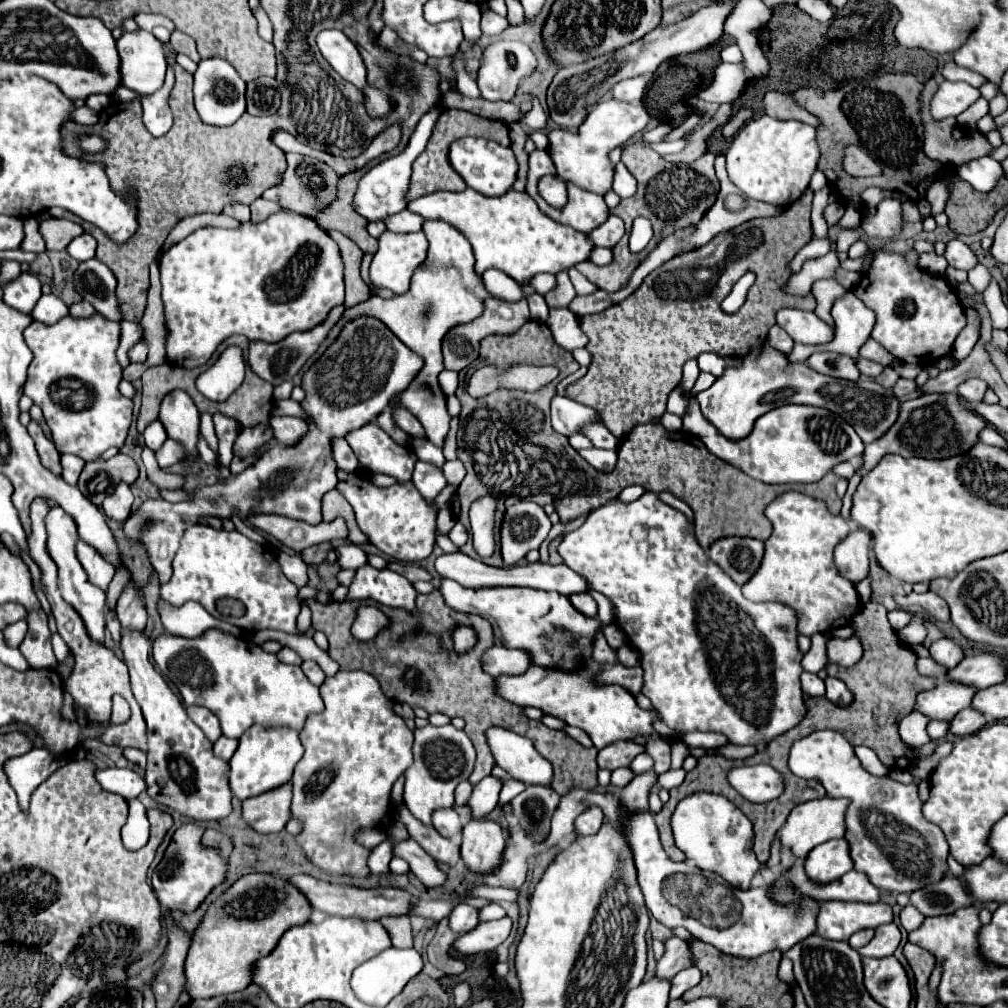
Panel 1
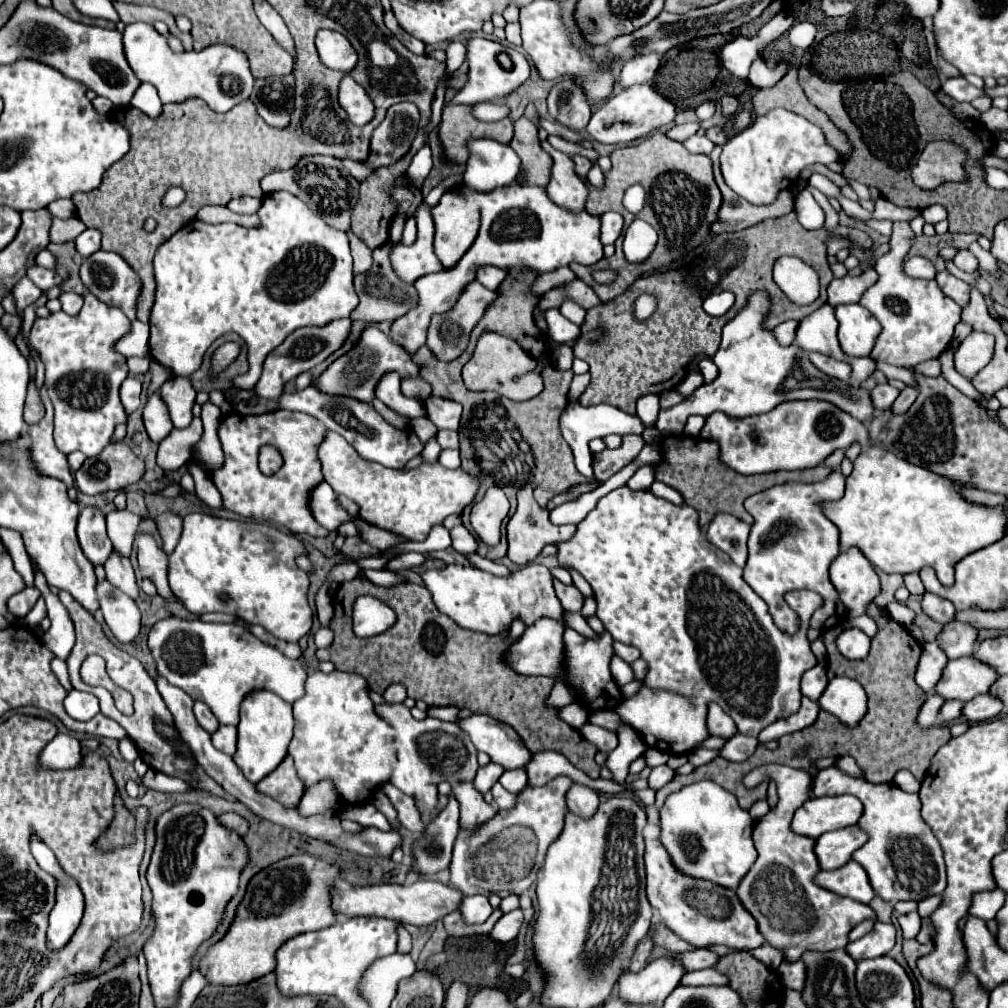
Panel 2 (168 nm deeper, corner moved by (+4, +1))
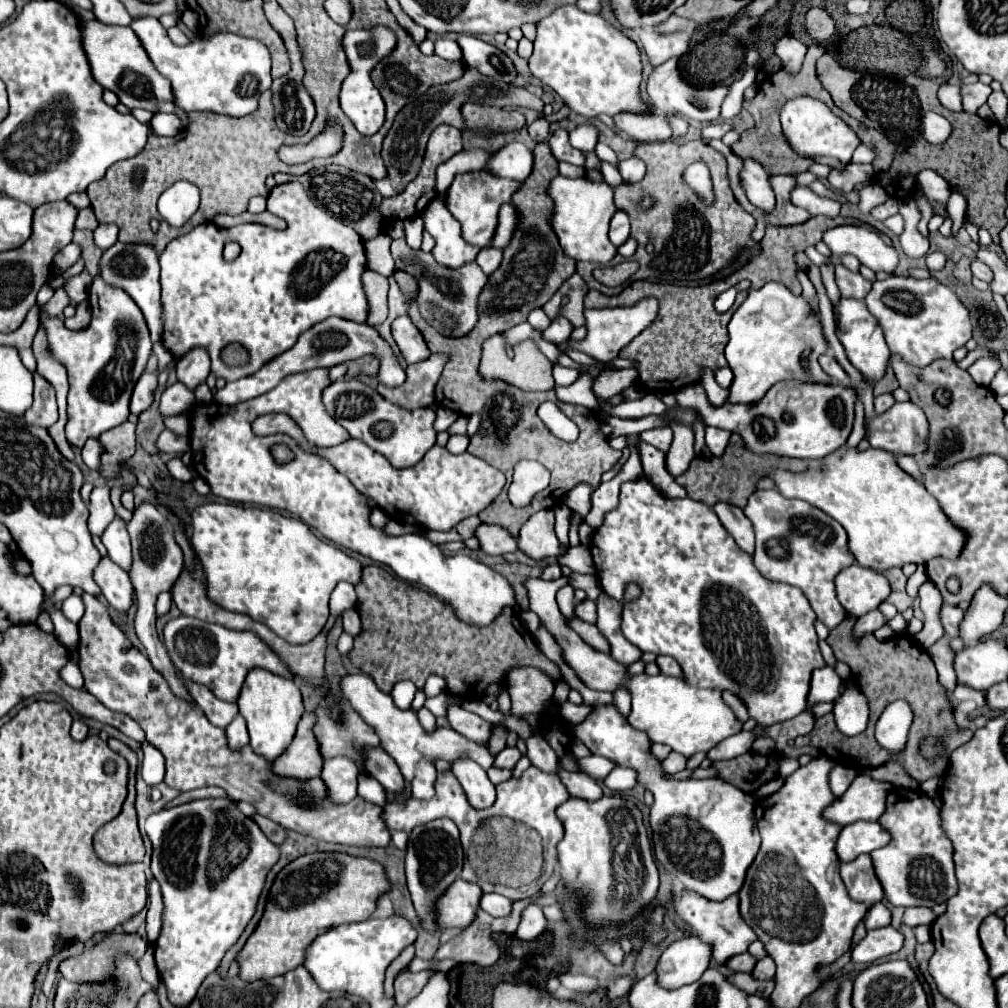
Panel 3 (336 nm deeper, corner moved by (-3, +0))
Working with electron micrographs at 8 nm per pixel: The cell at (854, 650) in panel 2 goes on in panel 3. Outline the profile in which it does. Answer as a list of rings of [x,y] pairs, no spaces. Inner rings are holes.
[[[874,609],[874,611],[870,611],[858,619],[858,623],[854,627],[854,635],[860,637],[864,633],[872,633],[872,631],[880,629],[884,623],[886,623],[886,617],[880,613],[880,609]]]

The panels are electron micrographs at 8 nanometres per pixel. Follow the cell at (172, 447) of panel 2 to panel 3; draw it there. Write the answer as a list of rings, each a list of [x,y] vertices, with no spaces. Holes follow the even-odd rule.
[[[178,457],[170,459],[166,465],[168,465],[168,471],[170,471],[172,477],[176,477],[176,479],[180,479],[180,481],[192,481],[192,479],[194,479],[194,475],[188,473],[188,467],[186,467]]]

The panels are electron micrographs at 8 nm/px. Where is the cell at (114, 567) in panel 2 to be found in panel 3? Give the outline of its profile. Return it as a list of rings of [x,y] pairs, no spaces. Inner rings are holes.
[[[114,517],[114,523],[106,527],[106,531],[102,533],[102,543],[106,545],[110,559],[118,563],[122,569],[130,571],[130,565],[132,565],[130,537],[126,531],[126,523],[120,517]]]

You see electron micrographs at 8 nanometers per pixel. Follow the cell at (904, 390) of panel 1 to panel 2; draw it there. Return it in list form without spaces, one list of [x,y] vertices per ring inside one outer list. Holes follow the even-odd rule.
[[[881,384],[881,386],[875,386],[871,390],[871,398],[873,398],[873,404],[875,404],[877,412],[889,408],[895,402],[897,396],[899,396],[899,390],[893,388],[891,384]]]

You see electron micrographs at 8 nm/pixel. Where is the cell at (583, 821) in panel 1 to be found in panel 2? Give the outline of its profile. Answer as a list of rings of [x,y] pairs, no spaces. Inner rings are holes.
[[[573,784],[567,792],[567,808],[579,818],[589,820],[599,808],[599,794],[587,786]]]

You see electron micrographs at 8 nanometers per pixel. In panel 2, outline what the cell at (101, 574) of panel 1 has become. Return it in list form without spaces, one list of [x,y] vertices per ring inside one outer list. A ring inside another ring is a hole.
[[[85,506],[79,514],[77,536],[83,554],[91,560],[93,566],[105,564],[111,554],[111,540],[105,532],[105,516],[91,506]]]

